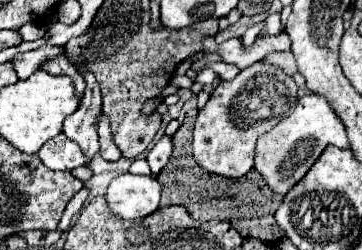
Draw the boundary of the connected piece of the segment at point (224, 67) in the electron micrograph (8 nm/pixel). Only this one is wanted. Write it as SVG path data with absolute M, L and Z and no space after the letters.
M222 61L206 64L201 69L196 70L196 72L202 72L205 68L211 68L212 70L217 72L222 80L232 80L240 72L240 70L235 65L226 64Z

